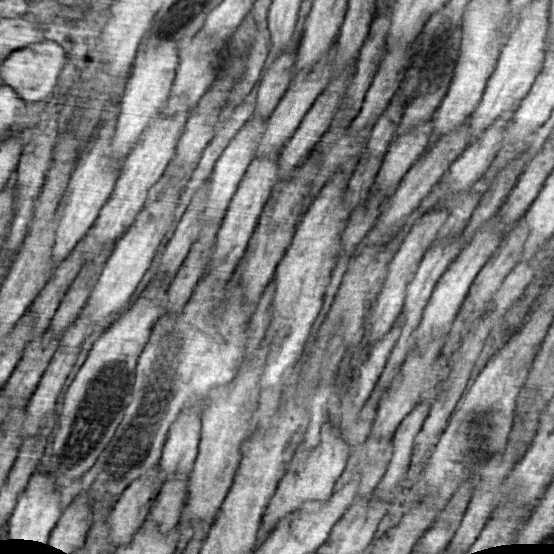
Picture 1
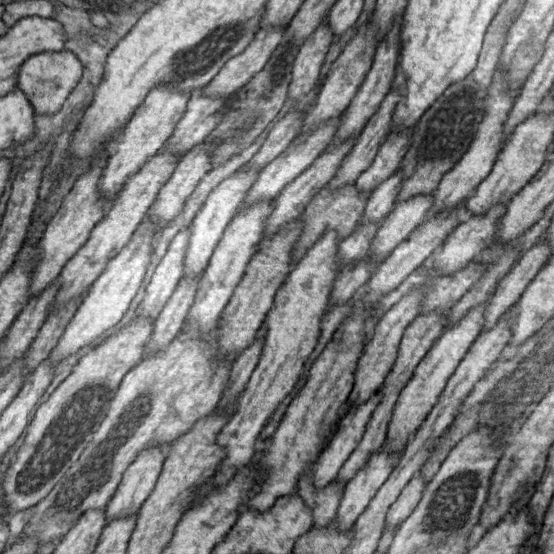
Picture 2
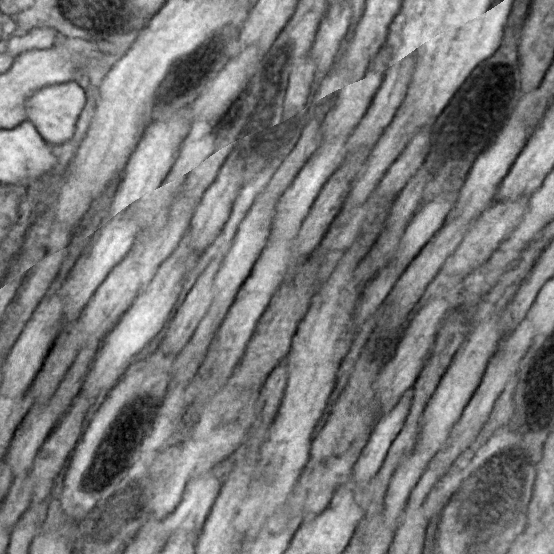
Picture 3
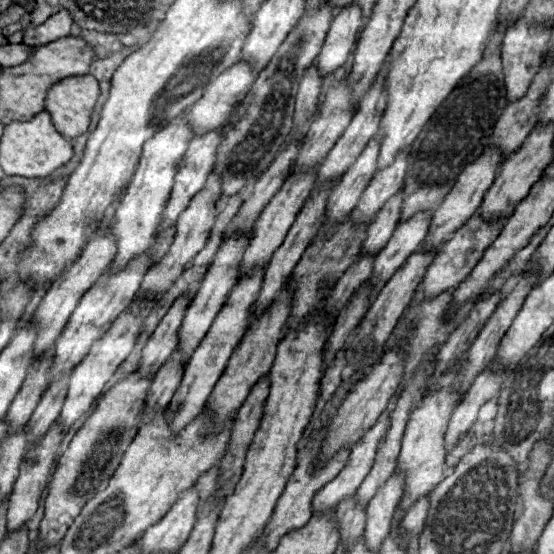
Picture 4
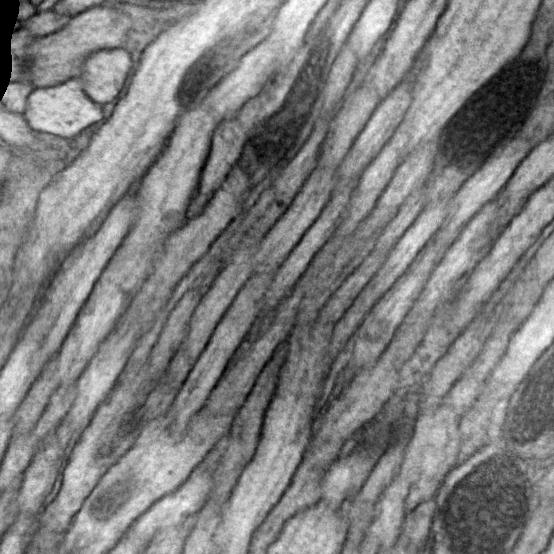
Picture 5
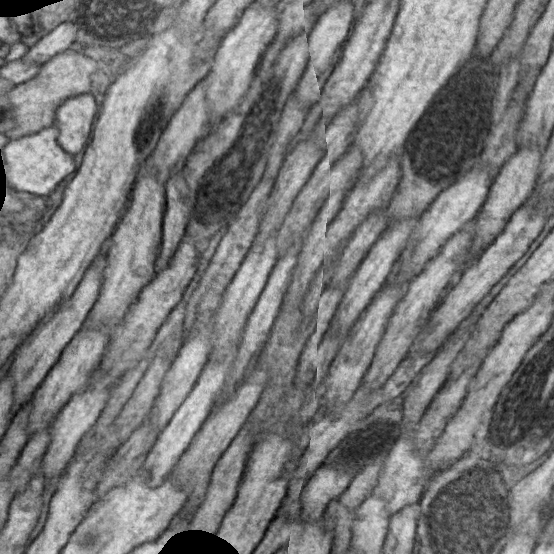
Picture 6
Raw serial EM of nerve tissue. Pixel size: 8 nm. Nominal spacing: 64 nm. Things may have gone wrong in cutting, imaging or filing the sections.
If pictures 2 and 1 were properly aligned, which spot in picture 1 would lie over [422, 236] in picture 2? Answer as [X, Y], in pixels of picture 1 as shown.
[418, 175]

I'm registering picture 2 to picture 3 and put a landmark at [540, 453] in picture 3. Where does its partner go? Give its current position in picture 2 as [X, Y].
[491, 474]

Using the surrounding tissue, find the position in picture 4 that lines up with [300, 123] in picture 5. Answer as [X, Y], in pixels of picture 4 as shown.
[263, 151]

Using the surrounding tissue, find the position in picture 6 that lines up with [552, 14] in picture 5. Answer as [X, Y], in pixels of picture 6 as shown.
[501, 7]

